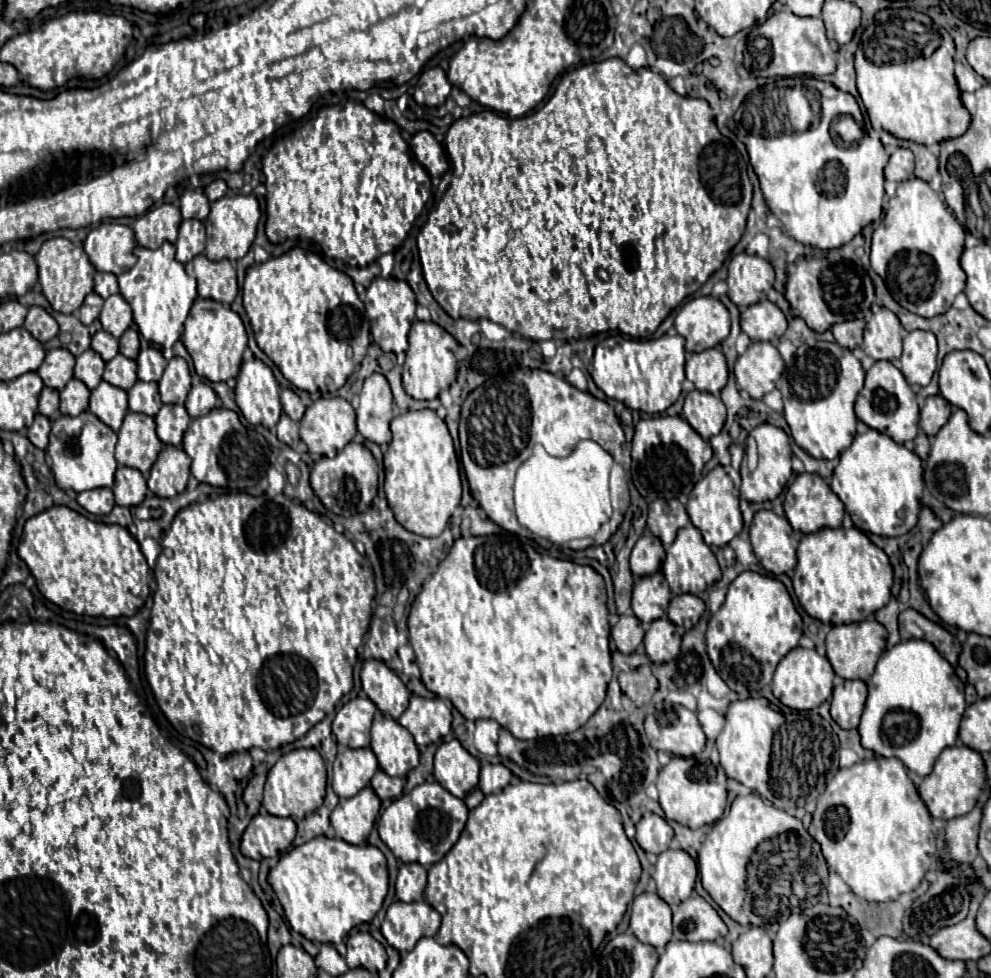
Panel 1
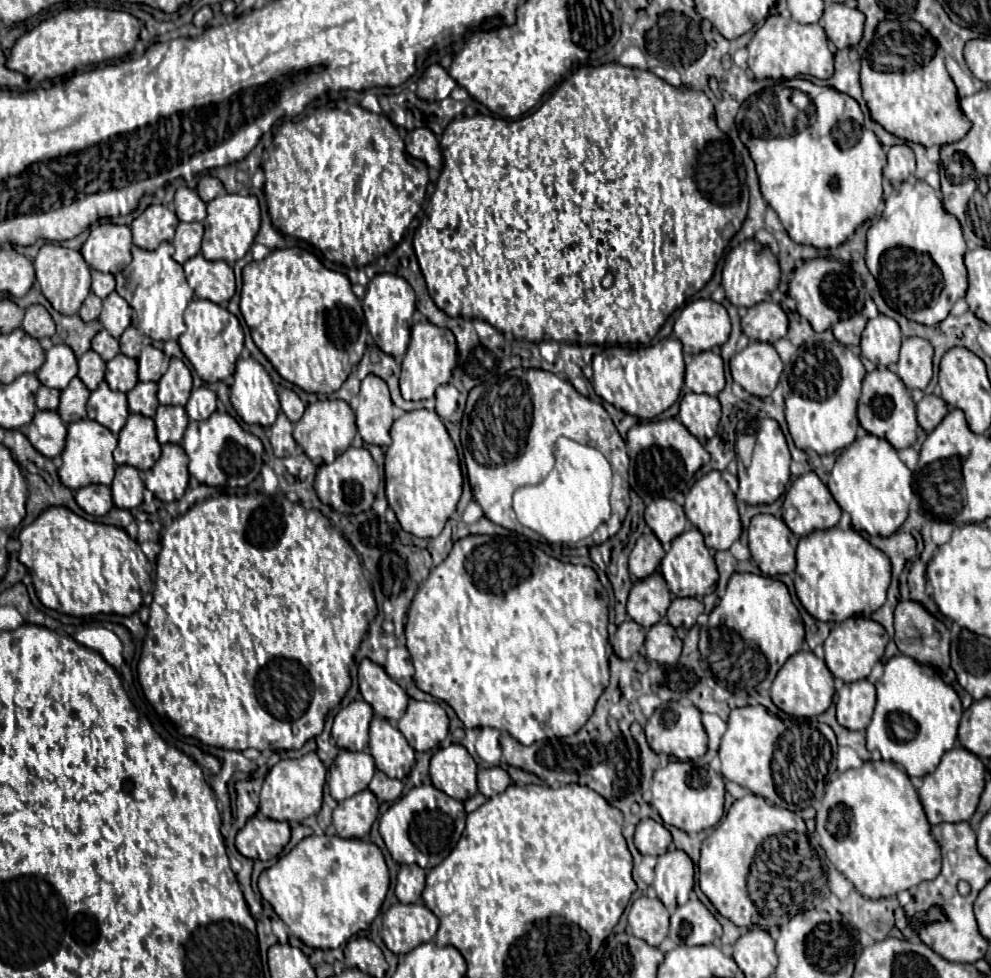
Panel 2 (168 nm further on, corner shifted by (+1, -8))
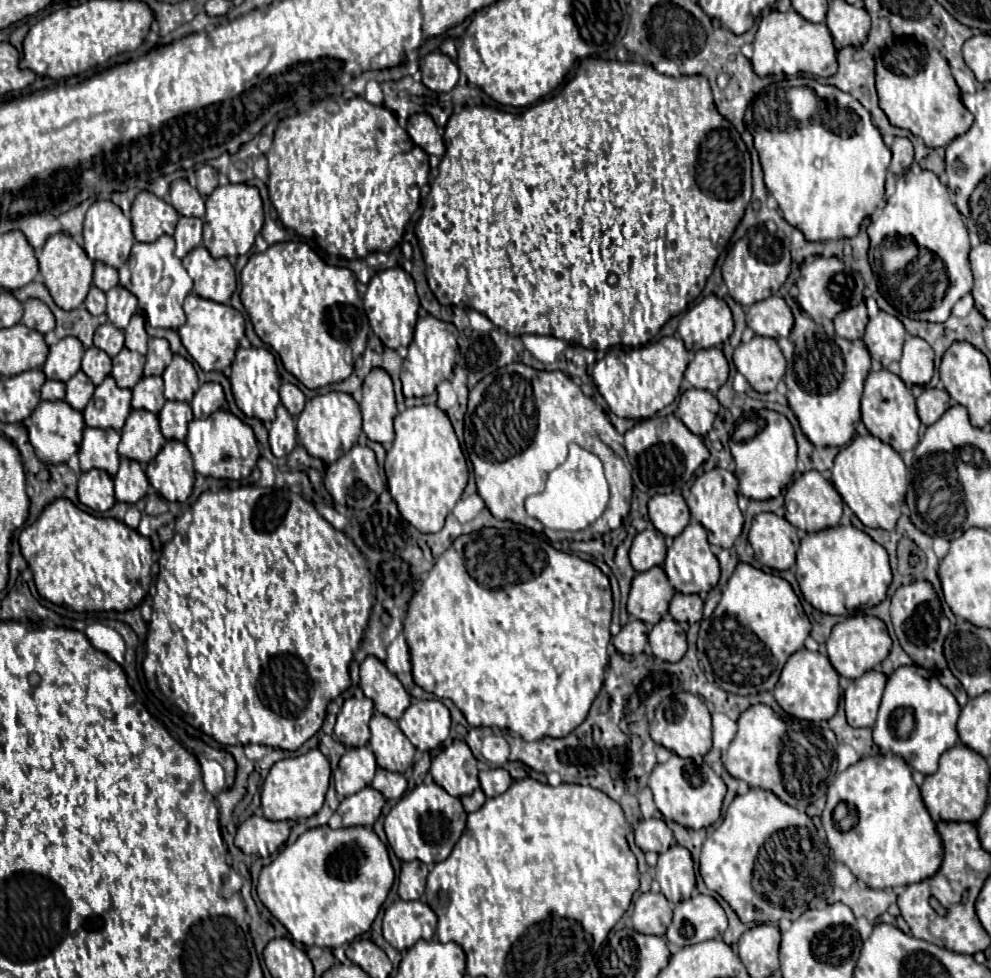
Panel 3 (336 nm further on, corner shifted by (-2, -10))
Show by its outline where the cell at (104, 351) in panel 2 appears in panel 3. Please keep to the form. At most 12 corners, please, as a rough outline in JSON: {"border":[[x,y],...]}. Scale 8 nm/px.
{"border":[[110,323],[100,325],[94,345],[116,357],[124,347],[124,333]]}

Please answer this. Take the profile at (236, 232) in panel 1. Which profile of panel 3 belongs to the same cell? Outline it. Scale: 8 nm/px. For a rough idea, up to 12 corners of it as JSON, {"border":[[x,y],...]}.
{"border":[[256,187],[206,197],[204,247],[240,257],[264,225]]}

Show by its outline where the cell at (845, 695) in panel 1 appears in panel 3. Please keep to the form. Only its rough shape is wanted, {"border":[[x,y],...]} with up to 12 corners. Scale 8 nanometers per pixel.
{"border":[[868,671],[844,691],[852,727],[876,723],[886,675]]}

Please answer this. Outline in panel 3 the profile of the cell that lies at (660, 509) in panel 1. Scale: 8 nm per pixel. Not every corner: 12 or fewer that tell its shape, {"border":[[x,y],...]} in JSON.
{"border":[[656,495],[650,521],[664,537],[680,535],[690,523],[686,501]]}

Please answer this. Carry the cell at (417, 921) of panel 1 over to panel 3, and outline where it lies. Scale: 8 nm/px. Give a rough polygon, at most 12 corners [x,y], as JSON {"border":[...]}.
{"border":[[422,901],[384,913],[384,939],[406,951],[431,940],[437,915]]}

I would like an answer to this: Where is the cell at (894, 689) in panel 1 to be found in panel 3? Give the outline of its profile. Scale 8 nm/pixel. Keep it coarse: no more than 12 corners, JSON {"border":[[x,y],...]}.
{"border":[[916,665],[888,675],[872,737],[922,775],[960,707]]}

